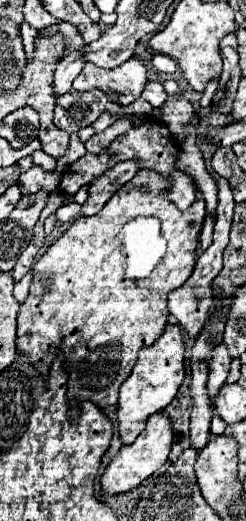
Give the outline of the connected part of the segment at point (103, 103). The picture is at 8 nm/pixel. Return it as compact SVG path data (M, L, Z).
M98 88L88 92L70 90L56 102L54 110L54 124L66 132L78 132L80 128L92 124L104 110L112 114L136 114L136 116L148 116L152 114L152 106L146 104L146 100L138 98L130 106L118 106L106 98L106 94Z

